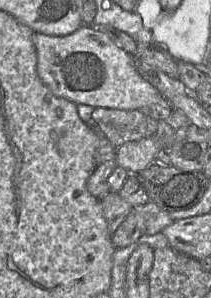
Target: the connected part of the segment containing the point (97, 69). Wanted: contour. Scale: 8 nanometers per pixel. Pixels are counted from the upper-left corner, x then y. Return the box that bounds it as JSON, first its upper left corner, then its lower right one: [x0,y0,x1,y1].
[33,25,163,110]

